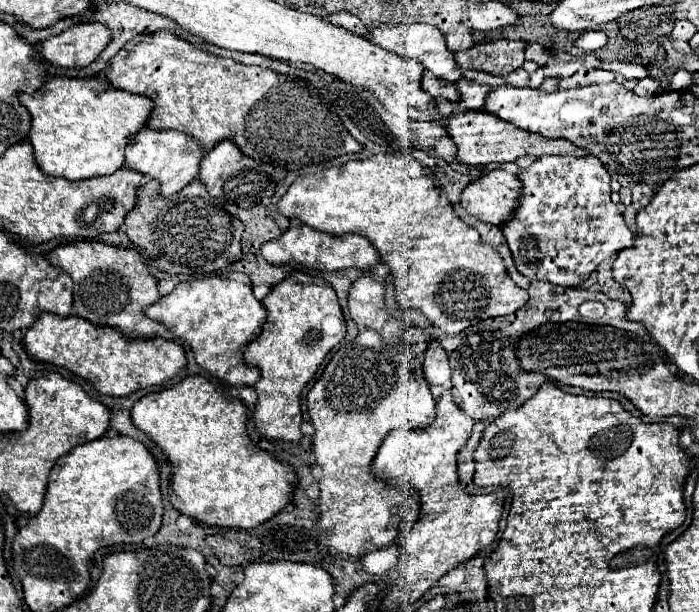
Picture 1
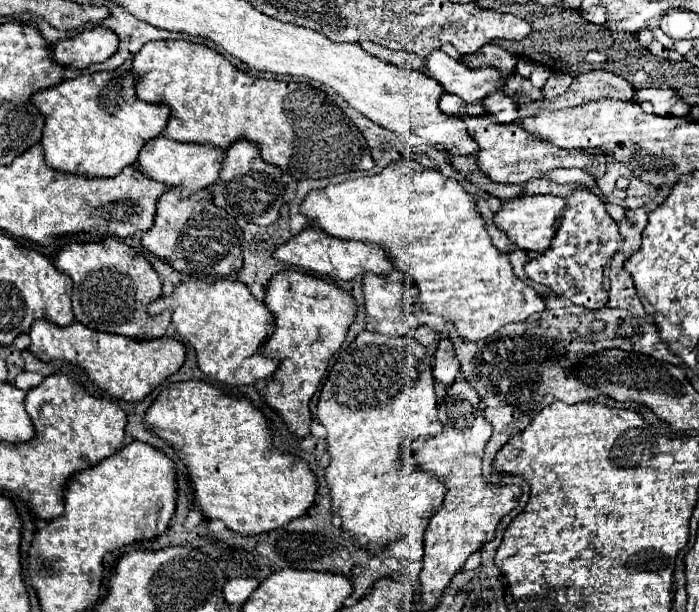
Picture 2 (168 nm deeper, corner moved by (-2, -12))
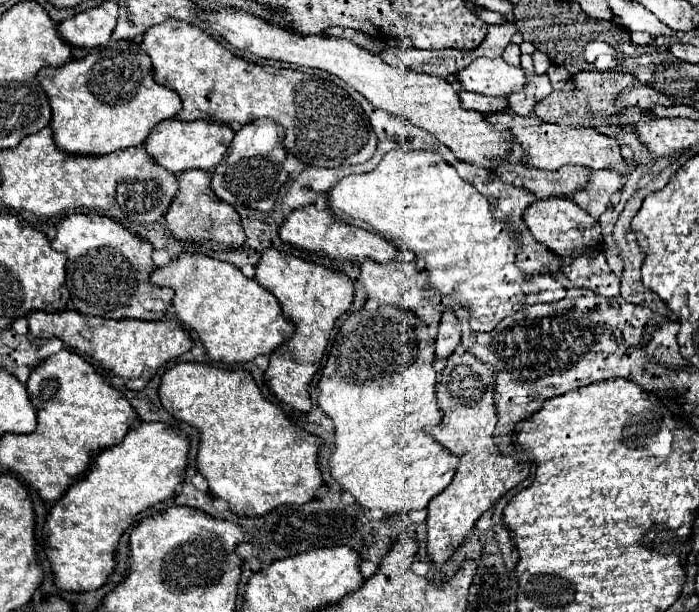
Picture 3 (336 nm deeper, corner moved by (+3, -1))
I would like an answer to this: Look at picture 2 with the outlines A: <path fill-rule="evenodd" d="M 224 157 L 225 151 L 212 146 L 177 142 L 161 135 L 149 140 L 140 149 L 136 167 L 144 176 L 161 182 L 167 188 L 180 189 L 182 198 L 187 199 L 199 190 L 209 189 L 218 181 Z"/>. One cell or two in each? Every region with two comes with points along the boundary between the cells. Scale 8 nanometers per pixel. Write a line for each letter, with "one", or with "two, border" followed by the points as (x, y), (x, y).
A: one

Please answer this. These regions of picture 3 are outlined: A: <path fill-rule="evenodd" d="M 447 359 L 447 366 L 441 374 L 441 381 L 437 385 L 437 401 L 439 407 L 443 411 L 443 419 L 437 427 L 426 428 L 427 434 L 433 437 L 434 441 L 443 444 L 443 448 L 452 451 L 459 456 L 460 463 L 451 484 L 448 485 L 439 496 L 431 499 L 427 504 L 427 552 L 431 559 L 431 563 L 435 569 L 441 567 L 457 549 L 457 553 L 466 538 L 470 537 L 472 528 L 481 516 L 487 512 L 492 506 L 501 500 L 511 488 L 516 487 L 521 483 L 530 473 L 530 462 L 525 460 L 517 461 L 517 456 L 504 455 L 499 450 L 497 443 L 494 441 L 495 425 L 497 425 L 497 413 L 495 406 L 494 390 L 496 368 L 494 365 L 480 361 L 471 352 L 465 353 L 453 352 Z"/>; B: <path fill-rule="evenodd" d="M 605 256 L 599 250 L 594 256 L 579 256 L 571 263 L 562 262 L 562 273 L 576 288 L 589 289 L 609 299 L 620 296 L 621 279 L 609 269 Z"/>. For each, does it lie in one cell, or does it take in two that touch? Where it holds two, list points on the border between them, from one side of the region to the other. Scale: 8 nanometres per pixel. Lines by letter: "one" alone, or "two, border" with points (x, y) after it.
A: one
B: one

